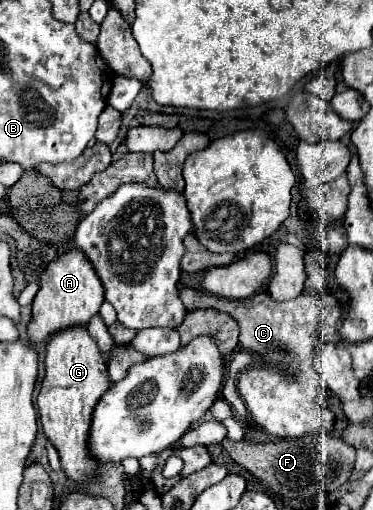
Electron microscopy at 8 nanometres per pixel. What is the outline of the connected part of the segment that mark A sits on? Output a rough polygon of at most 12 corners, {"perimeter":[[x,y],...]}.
{"perimeter":[[77,248],[49,262],[33,300],[31,340],[89,324],[105,300]]}

